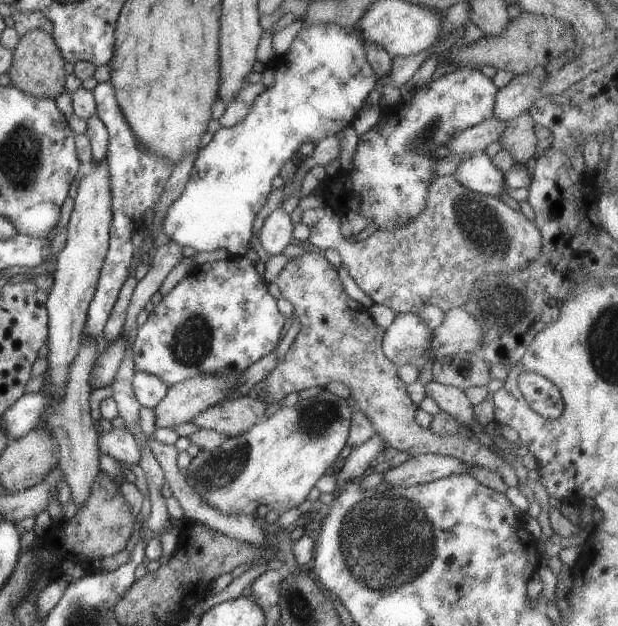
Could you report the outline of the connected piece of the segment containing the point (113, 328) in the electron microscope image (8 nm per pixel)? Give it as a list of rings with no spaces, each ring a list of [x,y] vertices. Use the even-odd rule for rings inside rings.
[[[128,276],[122,283],[120,291],[118,292],[116,301],[110,310],[110,315],[106,319],[102,330],[102,337],[106,341],[106,346],[110,345],[114,339],[120,337],[122,333],[122,323],[124,323],[125,311],[130,303],[130,297],[134,287],[136,287],[137,281],[134,276]]]

